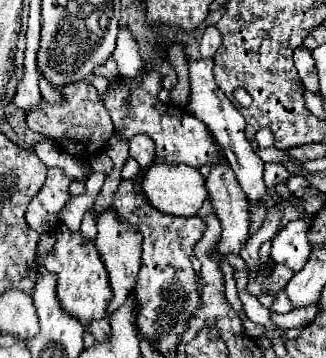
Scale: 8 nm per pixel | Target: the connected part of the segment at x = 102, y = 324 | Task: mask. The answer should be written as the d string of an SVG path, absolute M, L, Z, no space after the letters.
M102 318L102 320L92 322L90 332L92 332L92 336L94 336L98 342L106 342L106 338L110 338L110 332L112 332L110 320L108 320L108 318Z

